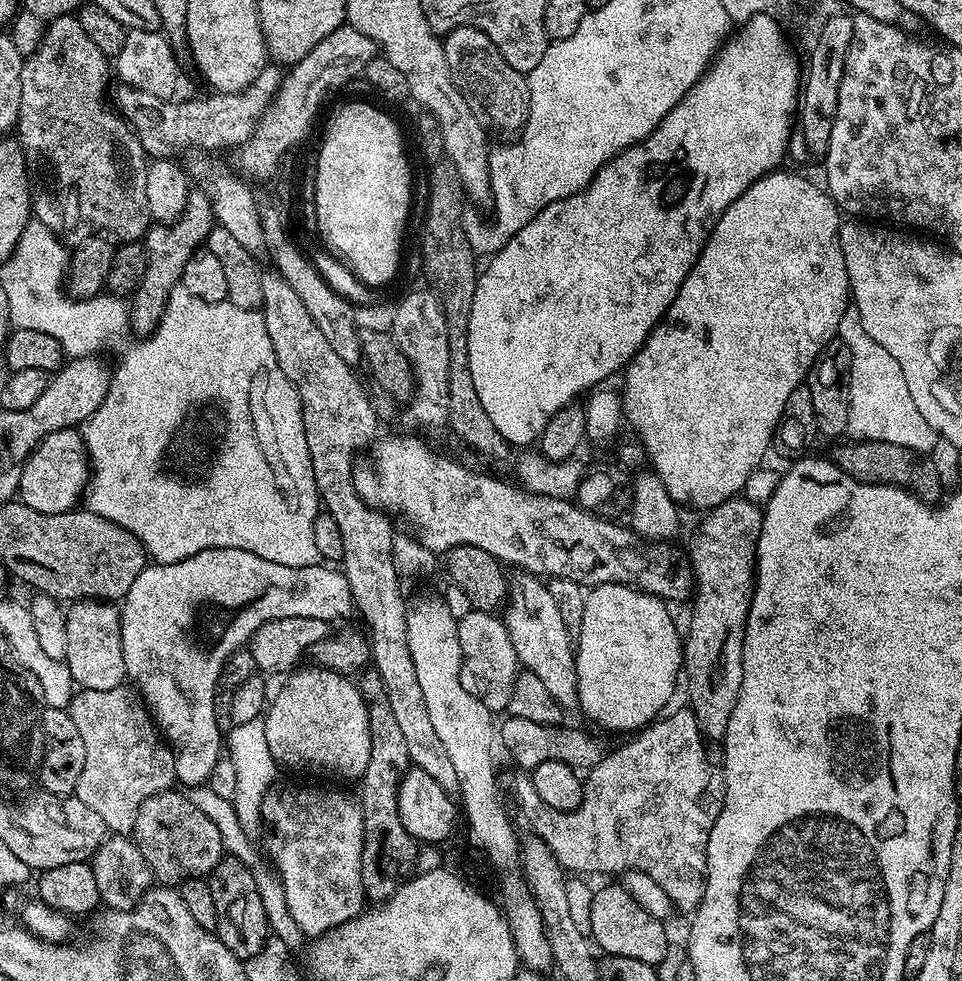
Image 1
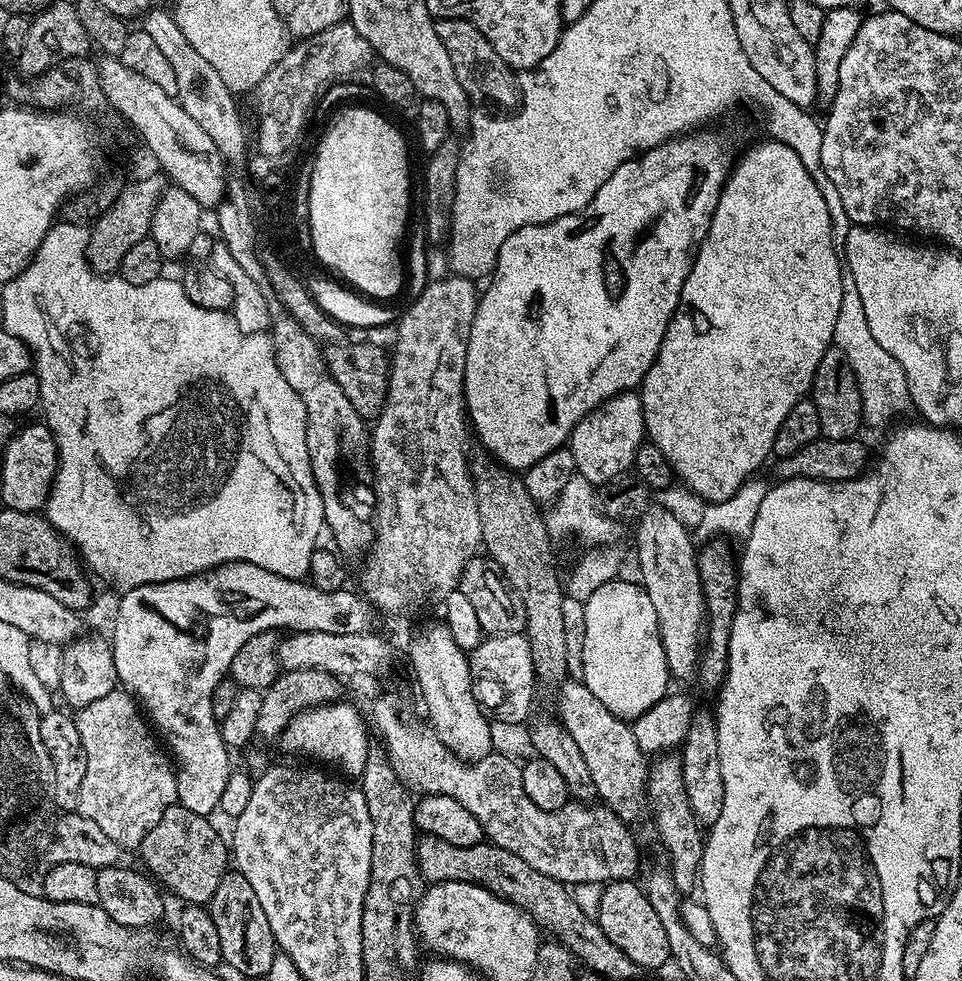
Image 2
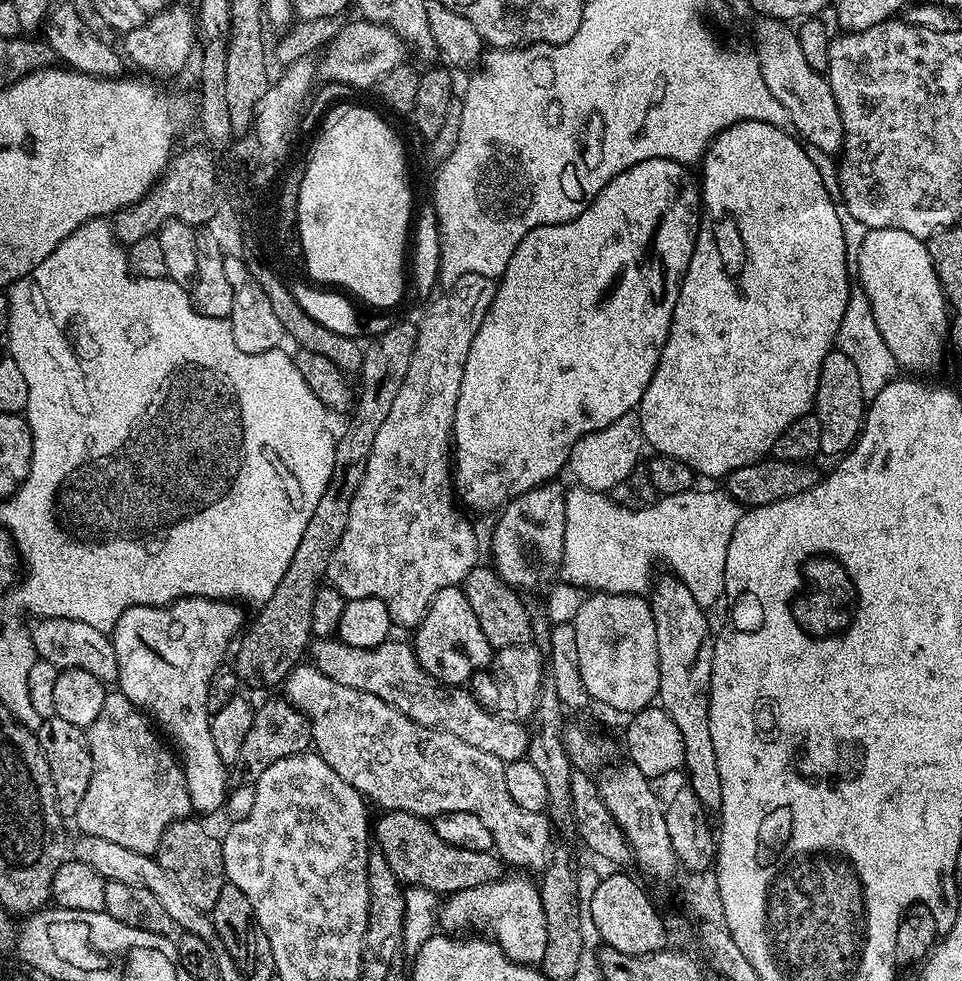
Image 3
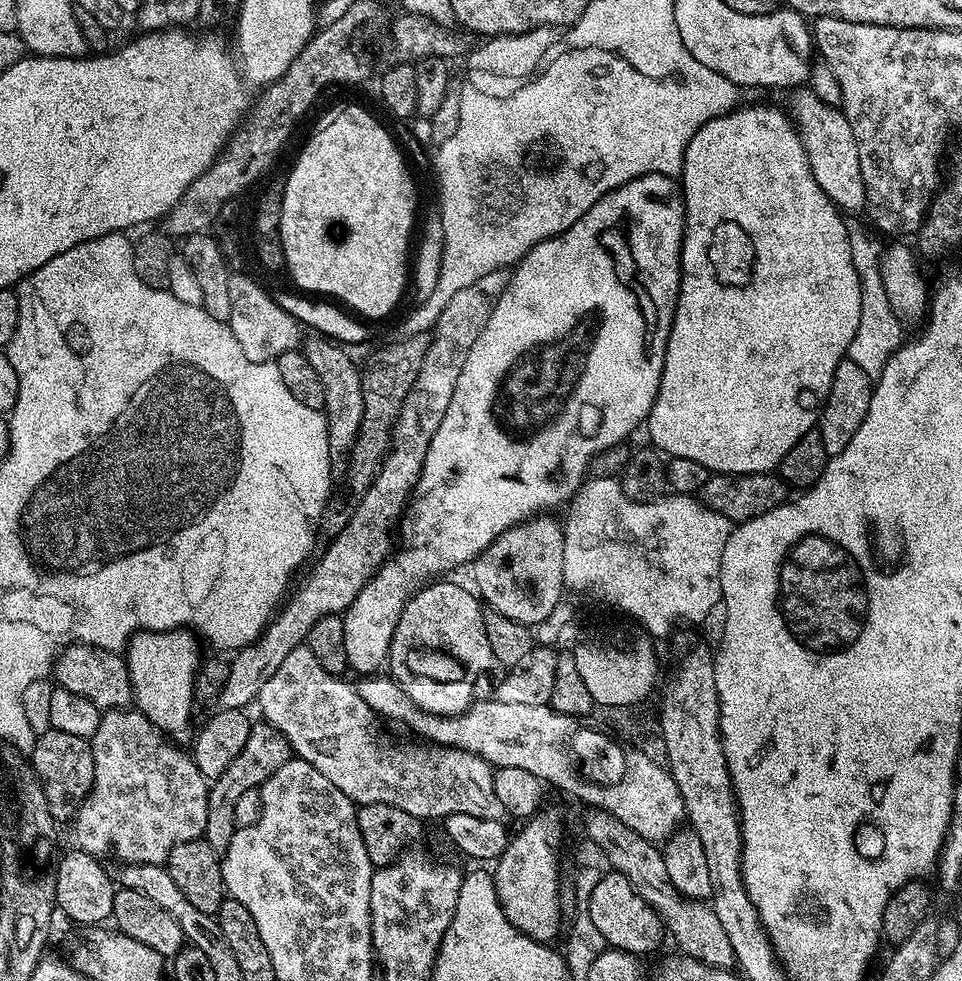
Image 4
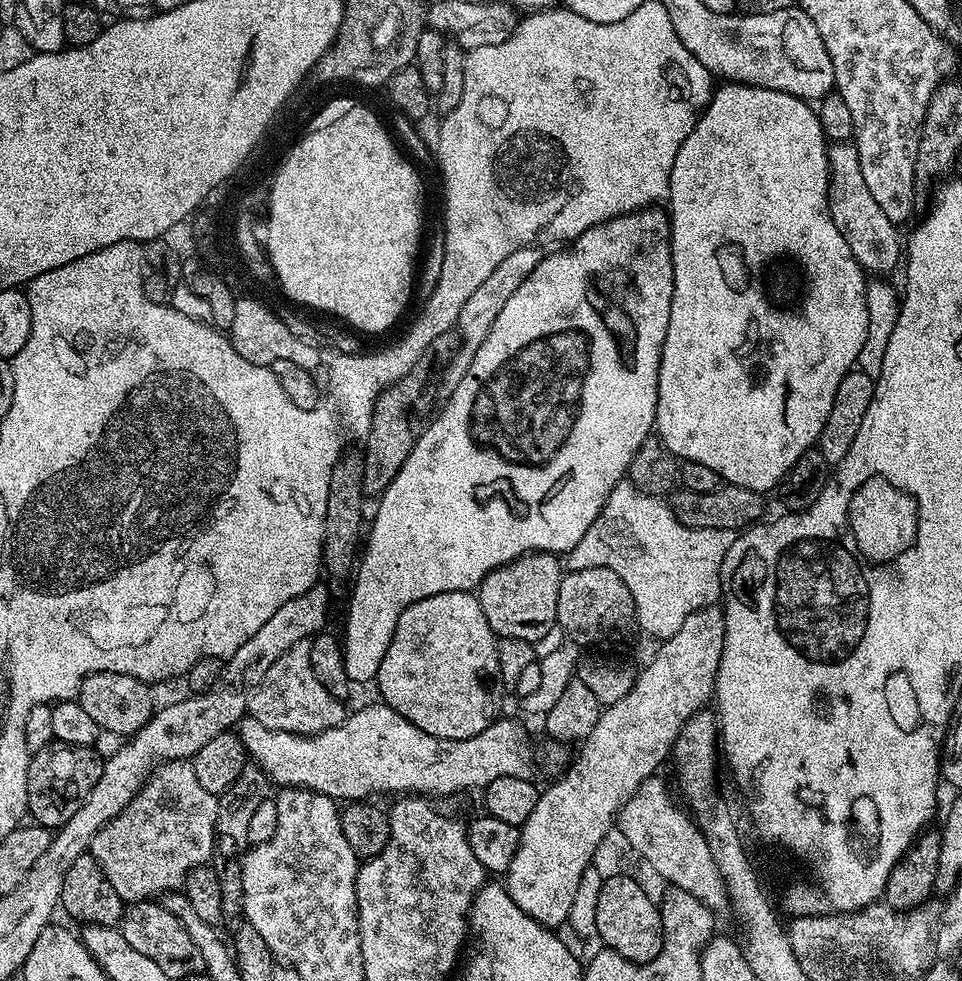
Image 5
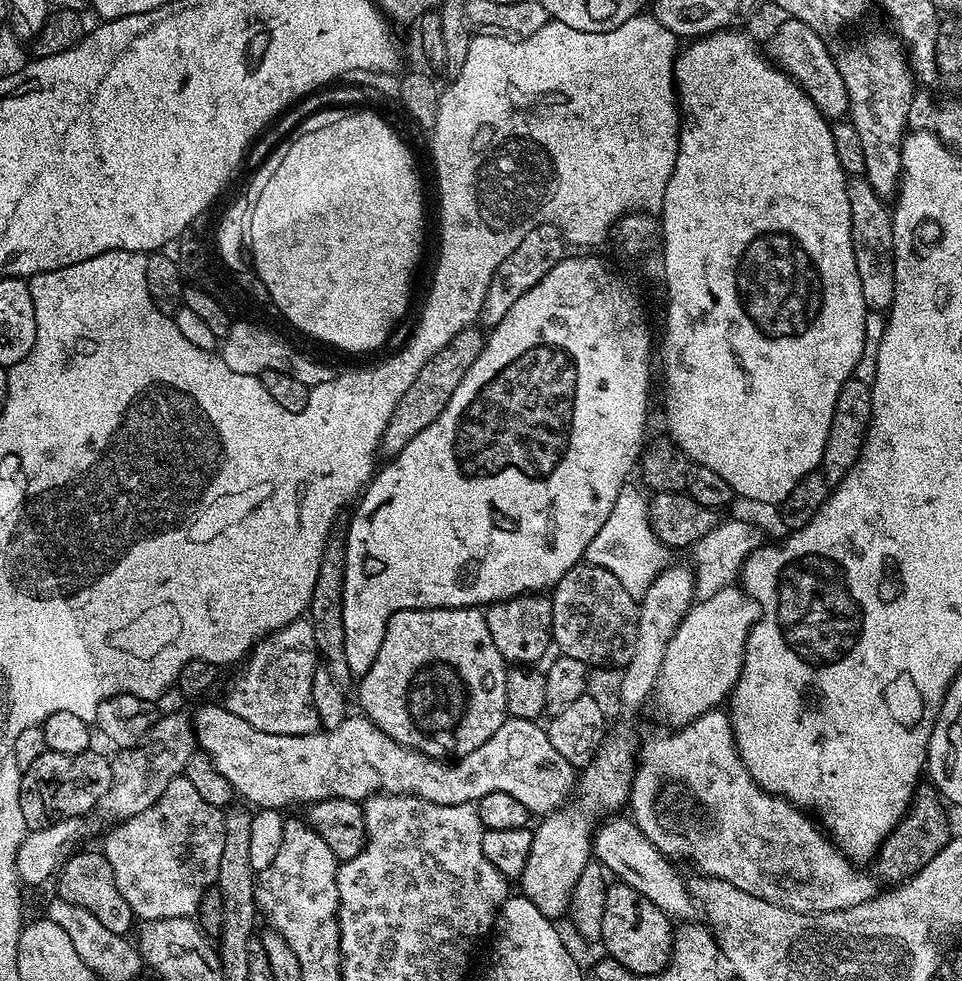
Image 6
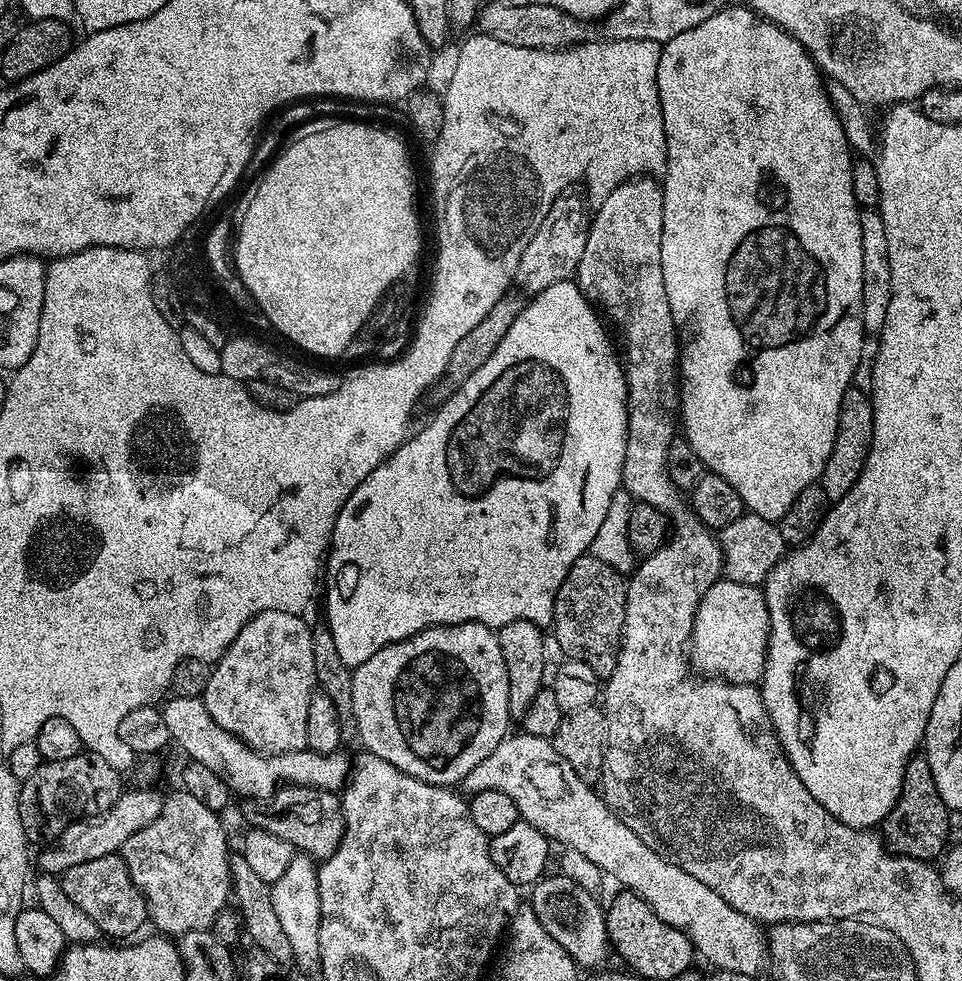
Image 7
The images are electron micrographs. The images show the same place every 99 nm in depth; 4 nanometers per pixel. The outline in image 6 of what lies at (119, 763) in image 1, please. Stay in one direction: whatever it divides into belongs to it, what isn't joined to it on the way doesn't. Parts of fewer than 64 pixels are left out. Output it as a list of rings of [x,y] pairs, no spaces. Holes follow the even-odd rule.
[[[181,774],[166,786],[166,790],[162,790],[154,806],[112,826],[102,851],[106,862],[110,862],[110,870],[114,870],[114,882],[118,882],[118,890],[122,898],[126,898],[126,906],[130,906],[137,921],[195,917],[199,913],[202,898],[218,878],[218,862],[222,862],[224,845],[224,818],[225,813],[210,806],[210,802],[198,795],[197,788],[187,776]]]

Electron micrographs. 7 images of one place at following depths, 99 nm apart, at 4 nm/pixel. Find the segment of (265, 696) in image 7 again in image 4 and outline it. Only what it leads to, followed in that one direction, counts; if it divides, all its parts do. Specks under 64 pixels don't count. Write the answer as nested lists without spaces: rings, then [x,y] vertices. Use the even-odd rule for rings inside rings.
[[[307,646],[290,650],[290,654],[286,654],[286,658],[282,658],[282,666],[278,666],[278,670],[274,670],[274,674],[270,674],[270,678],[262,686],[258,697],[260,712],[264,715],[261,717],[284,735],[286,742],[292,747],[293,753],[295,753],[299,759],[310,762],[310,766],[314,766],[314,770],[322,770],[322,774],[326,774],[326,778],[330,778],[330,782],[334,782],[334,786],[338,786],[338,790],[342,790],[342,794],[349,796],[357,805],[393,804],[394,806],[398,806],[398,810],[406,810],[406,814],[414,814],[420,817],[421,821],[424,822],[436,819],[436,821],[439,821],[441,818],[449,816],[450,814],[474,814],[474,818],[505,819],[506,813],[502,802],[498,802],[498,794],[494,794],[494,778],[492,777],[494,769],[492,765],[487,764],[482,757],[476,756],[472,752],[465,752],[463,748],[446,748],[443,746],[403,748],[400,744],[391,744],[391,742],[380,733],[381,721],[378,719],[374,709],[360,697],[359,691],[357,691],[353,685],[351,688],[346,681],[347,679],[332,676],[326,670],[322,670],[322,665],[318,662],[318,658],[314,658],[314,654],[310,654],[310,650]]]

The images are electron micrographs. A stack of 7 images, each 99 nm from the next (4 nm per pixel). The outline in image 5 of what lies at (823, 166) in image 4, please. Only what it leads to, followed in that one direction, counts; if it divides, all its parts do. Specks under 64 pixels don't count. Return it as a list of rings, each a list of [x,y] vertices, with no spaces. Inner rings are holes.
[[[836,142],[828,149],[828,205],[834,226],[842,230],[842,238],[846,238],[850,254],[854,254],[865,273],[888,274],[884,272],[894,271],[896,263],[898,268],[902,260],[902,236],[900,240],[896,233],[899,232],[897,225],[886,218],[885,212],[878,207],[878,201],[870,195],[855,143]]]

